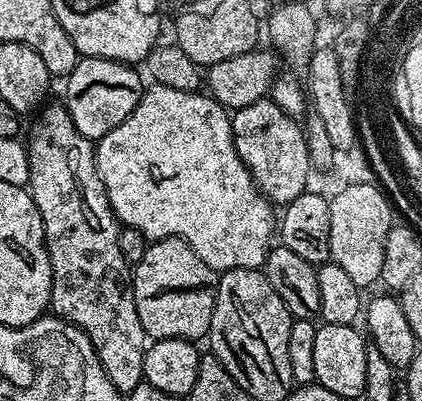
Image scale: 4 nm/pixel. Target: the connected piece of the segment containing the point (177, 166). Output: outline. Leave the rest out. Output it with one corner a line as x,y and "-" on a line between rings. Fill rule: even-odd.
155,84
144,91
143,97
139,99
138,106
109,134
105,134
95,144
95,165
99,171
101,182
107,191
107,197
111,203
111,209
114,210
115,216
120,225
125,228
136,228
145,234
148,241
164,240
170,236
175,236
183,240
189,247
195,251
205,262
214,268
216,272
222,274
228,272
231,268
257,268
262,269
263,264
267,261
267,254
273,247
273,237
277,232
277,212
270,200
263,195
255,186
255,180
249,174
245,162
237,154
237,146
233,142
233,130
231,129
231,117
228,109
222,108
210,94
204,94
202,91
186,92
185,90
173,90
164,84

